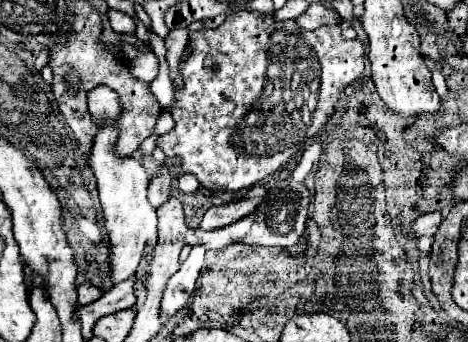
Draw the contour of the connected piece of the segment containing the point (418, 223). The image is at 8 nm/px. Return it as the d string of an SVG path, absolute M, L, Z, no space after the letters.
M428 212L428 214L422 214L420 218L416 218L412 224L410 224L410 234L414 236L434 236L438 226L442 222L442 216L440 212Z

